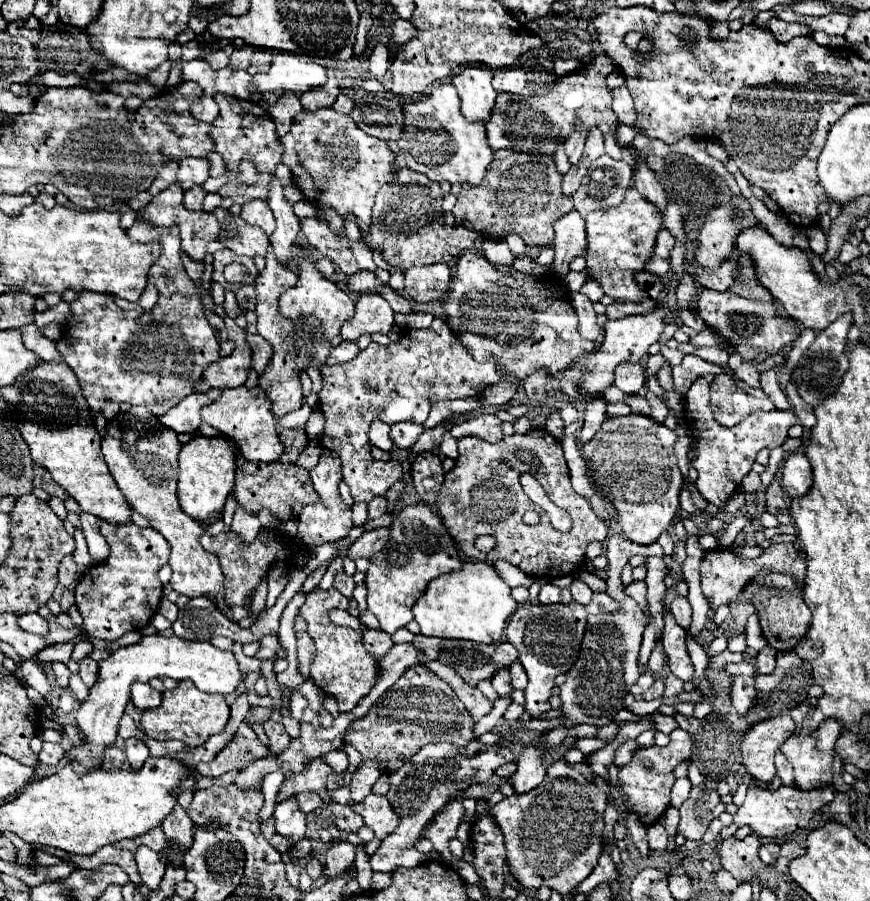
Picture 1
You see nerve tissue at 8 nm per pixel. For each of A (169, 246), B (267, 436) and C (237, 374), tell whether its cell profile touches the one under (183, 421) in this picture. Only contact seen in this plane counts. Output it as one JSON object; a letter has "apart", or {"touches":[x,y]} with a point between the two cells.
{"A":{"touches":[177,404]},"B":{"touches":[209,404]},"C":{"touches":[207,389]}}

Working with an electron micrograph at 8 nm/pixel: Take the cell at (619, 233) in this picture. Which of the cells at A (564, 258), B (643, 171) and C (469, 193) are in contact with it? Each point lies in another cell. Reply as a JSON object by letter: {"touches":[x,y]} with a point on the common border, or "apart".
{"A":{"touches":[585,237]},"B":{"touches":[646,199]},"C":"apart"}

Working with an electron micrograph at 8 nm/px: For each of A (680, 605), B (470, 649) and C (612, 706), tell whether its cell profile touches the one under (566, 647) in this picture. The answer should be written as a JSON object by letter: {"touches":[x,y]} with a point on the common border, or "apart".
{"A":"apart","B":{"touches":[513,647]},"C":{"touches":[586,625]}}

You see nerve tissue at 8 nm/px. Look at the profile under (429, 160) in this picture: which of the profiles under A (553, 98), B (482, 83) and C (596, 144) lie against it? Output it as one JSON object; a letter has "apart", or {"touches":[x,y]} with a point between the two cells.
{"A":{"touches":[487,138]},"B":{"touches":[460,106]},"C":"apart"}

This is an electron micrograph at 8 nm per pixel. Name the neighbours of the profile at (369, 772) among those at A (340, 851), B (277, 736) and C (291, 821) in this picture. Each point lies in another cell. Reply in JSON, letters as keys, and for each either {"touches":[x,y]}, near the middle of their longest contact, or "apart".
{"A":"apart","B":"apart","C":"apart"}

